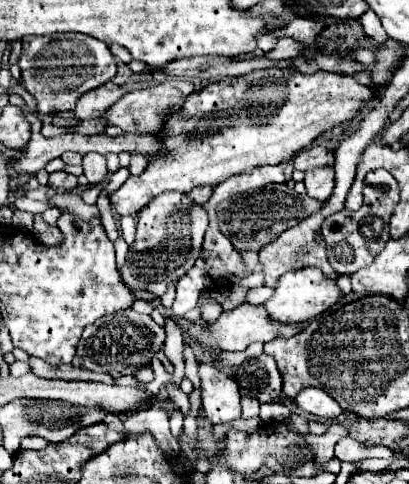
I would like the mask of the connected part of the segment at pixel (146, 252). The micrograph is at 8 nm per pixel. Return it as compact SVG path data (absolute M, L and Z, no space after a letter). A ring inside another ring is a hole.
M161 193L139 211L137 237L129 247L129 257L123 265L123 281L131 291L149 291L155 297L165 293L167 283L183 277L201 253L203 235L209 227L207 211L183 193Z

